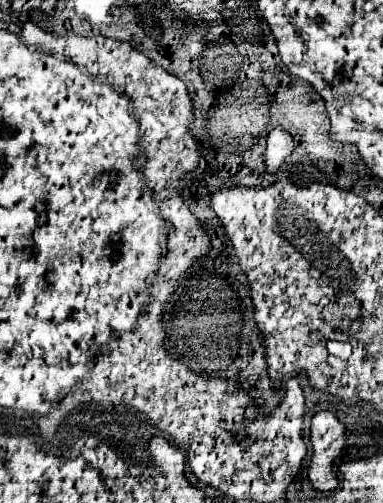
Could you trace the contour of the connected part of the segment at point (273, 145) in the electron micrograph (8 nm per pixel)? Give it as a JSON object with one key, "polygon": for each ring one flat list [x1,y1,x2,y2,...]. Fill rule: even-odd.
{"polygon":[[272,127,266,139,268,139,268,147,264,153,266,165,284,165,286,157,290,157,292,149,296,147,294,137,282,127]]}

